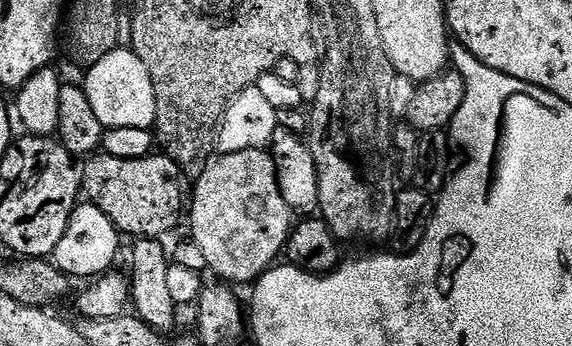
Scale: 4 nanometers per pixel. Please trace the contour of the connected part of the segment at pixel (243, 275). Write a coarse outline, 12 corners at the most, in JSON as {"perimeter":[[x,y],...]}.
{"perimeter":[[270,150],[216,154],[189,235],[228,284],[284,254],[293,212]]}

